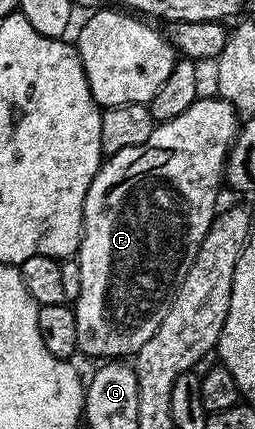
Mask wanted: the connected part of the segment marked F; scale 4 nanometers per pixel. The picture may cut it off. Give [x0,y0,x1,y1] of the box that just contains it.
[74,98,238,358]

